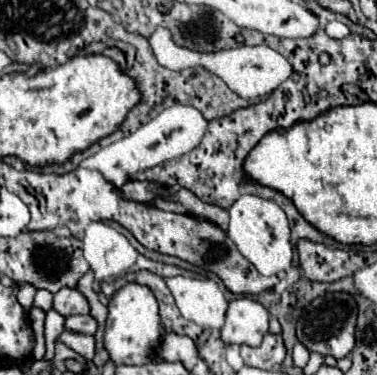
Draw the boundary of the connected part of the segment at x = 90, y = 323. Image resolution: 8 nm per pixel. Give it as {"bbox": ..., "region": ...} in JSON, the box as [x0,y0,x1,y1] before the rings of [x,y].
{"bbox":[66,315,98,335],"region":[[[72,315],[72,317],[66,317],[66,329],[94,335],[98,329],[98,321],[92,315]]]}

